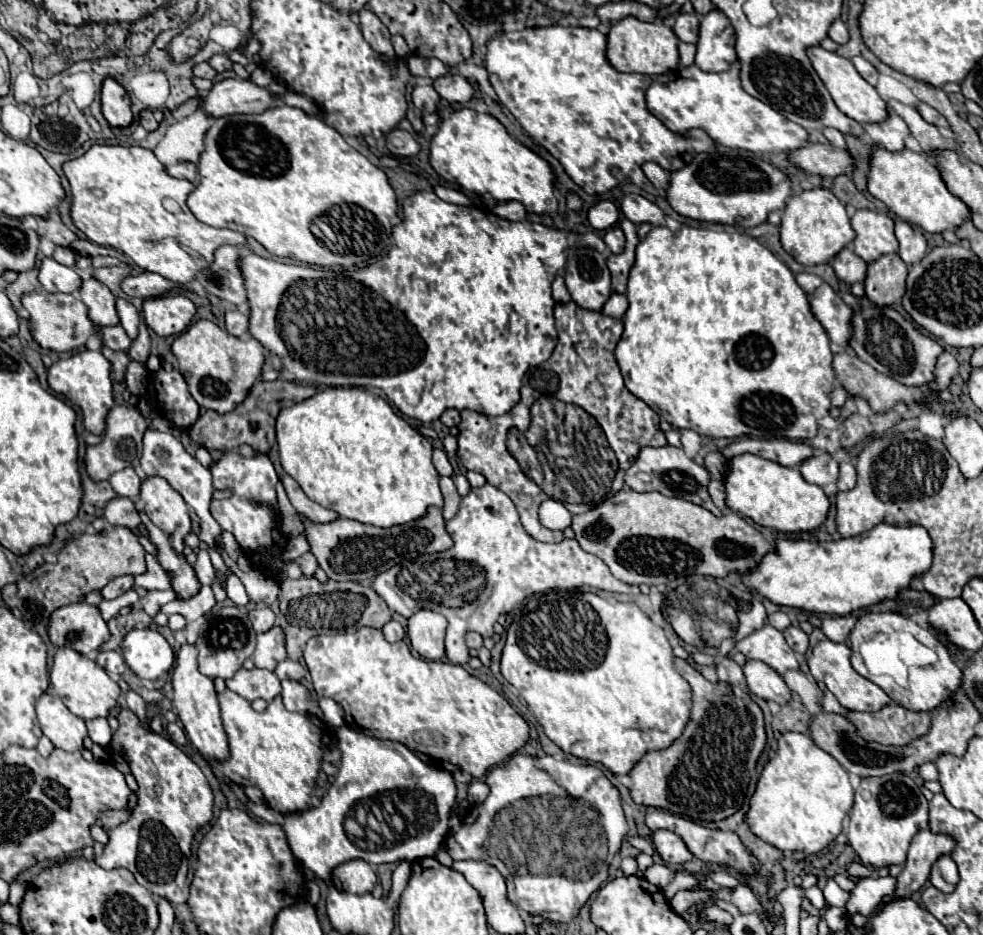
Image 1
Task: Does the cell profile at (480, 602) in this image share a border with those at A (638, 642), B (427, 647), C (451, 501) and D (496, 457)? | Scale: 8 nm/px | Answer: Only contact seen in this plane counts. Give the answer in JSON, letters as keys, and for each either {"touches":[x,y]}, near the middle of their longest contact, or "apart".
{"A":{"touches":[548,591]},"B":{"touches":[445,630]},"C":{"touches":[457,511]},"D":{"touches":[519,516]}}

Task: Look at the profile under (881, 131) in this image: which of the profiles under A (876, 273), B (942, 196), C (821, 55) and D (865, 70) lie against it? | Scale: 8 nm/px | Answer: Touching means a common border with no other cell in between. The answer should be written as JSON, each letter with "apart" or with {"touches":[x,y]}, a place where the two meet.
{"A":"apart","B":{"touches":[888,149]},"C":{"touches":[878,122]},"D":"apart"}

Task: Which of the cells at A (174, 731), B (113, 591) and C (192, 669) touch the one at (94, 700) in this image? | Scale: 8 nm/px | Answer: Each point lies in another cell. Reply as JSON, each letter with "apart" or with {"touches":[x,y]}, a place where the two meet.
{"A":"apart","B":"apart","C":"apart"}

